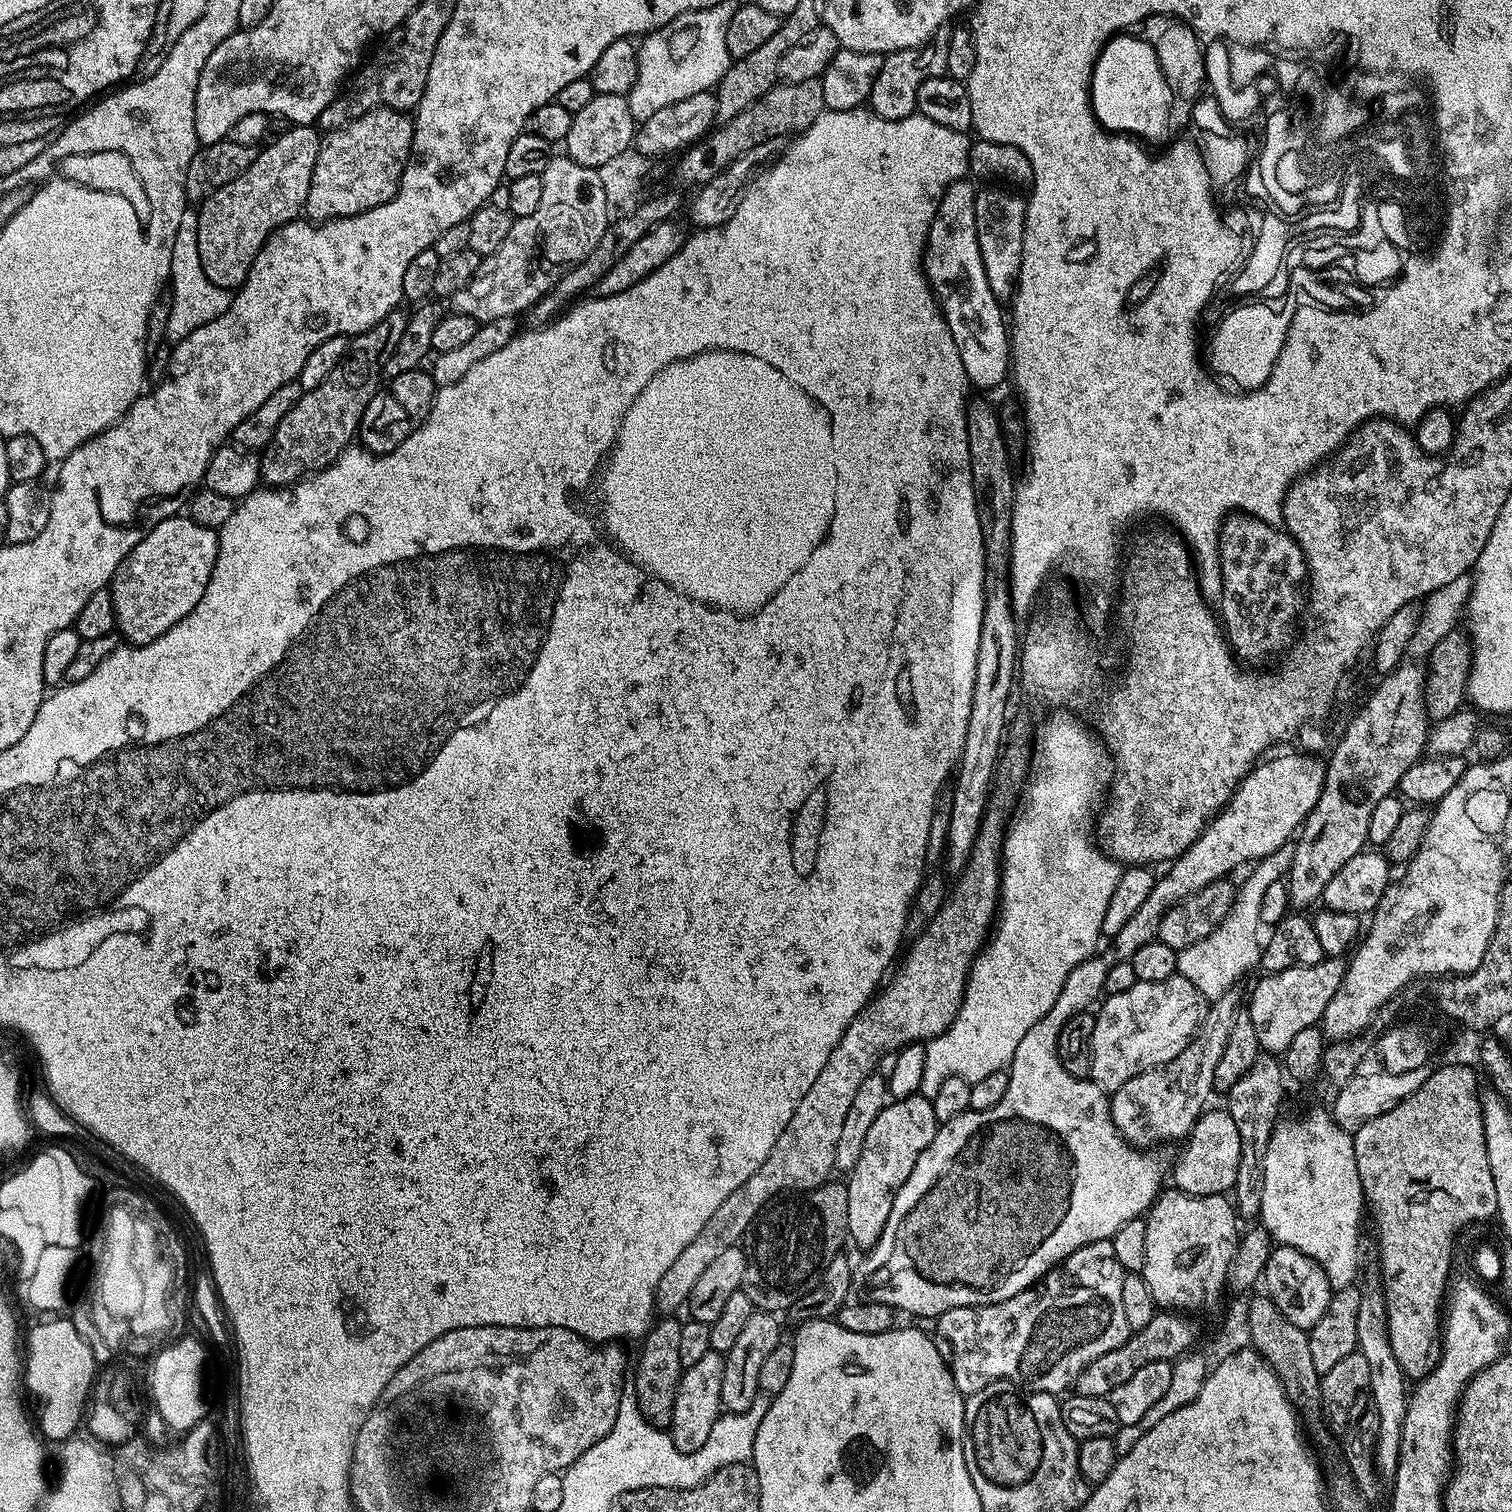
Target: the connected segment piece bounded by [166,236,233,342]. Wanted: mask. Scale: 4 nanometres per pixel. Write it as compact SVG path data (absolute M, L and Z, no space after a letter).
M184 236L184 240L174 238L172 246L172 274L170 277L170 299L172 305L166 313L168 328L166 336L169 341L185 340L198 326L206 326L206 322L214 322L232 304L233 293L222 286L214 286L210 278L206 278L206 270L202 270L202 262L198 258L198 248L192 248L192 236Z

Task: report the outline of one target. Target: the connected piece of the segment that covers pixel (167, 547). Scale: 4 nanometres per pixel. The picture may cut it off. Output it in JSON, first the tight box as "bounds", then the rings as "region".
{"bounds":[110,514,219,646],"region":[[[184,514],[170,516],[149,530],[142,542],[138,542],[138,546],[134,546],[134,550],[130,550],[128,557],[120,563],[110,581],[113,612],[116,615],[119,635],[124,635],[132,646],[153,644],[154,638],[164,636],[170,626],[179,625],[184,616],[190,614],[194,606],[198,606],[198,598],[202,598],[206,586],[210,584],[210,574],[218,559],[219,545],[217,529],[198,526],[198,522]]]}

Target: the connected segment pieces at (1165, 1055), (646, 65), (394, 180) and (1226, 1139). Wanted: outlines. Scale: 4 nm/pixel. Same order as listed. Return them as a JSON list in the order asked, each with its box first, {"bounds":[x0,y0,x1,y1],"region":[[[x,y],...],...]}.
[{"bounds":[1099,974,1205,1073],"region":[[[1177,974],[1162,982],[1139,982],[1126,993],[1108,996],[1099,1013],[1104,1015],[1108,1024],[1112,1024],[1116,1036],[1128,1036],[1132,1056],[1136,1056],[1136,1048],[1140,1048],[1140,1056],[1144,1056],[1144,1071],[1148,1073],[1152,1071],[1148,1064],[1153,1069],[1163,1069],[1188,1049],[1202,1028],[1200,1019],[1204,1016],[1204,1000],[1205,993],[1197,990],[1194,982]]]},{"bounds":[626,2,736,122],"region":[[[717,2],[713,8],[683,12],[639,41],[638,82],[634,82],[626,97],[636,121],[643,122],[652,114],[658,114],[662,106],[674,106],[674,102],[682,102],[682,98],[711,92],[719,85],[734,63],[726,36],[736,10],[735,3]]]},{"bounds":[303,106,414,222],"region":[[[376,106],[365,116],[349,119],[343,128],[331,129],[323,137],[310,182],[310,194],[306,194],[303,215],[312,222],[341,220],[344,216],[357,216],[374,206],[382,206],[400,189],[404,166],[410,159],[414,120],[411,115],[387,106]]]},{"bounds":[1176,1109,1246,1196],"region":[[[1225,1109],[1205,1111],[1184,1145],[1184,1153],[1176,1164],[1176,1184],[1188,1196],[1222,1196],[1231,1193],[1241,1179],[1240,1159],[1246,1156],[1241,1132],[1230,1112]]]}]

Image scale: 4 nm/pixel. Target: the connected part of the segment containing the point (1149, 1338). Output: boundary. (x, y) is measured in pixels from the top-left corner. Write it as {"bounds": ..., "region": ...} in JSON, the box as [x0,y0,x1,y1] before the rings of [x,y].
{"bounds":[1075,1310,1188,1397],"region":[[[1164,1310],[1153,1316],[1149,1324],[1141,1332],[1135,1333],[1128,1343],[1108,1352],[1105,1356],[1099,1356],[1094,1362],[1084,1365],[1080,1376],[1076,1380],[1075,1391],[1081,1396],[1102,1396],[1111,1397],[1112,1392],[1122,1382],[1130,1382],[1142,1366],[1152,1362],[1176,1362],[1185,1355],[1184,1344],[1188,1342],[1188,1319],[1184,1314],[1177,1314],[1172,1310]]]}

